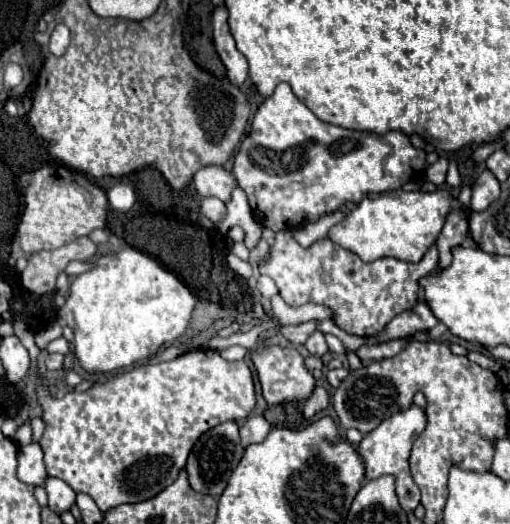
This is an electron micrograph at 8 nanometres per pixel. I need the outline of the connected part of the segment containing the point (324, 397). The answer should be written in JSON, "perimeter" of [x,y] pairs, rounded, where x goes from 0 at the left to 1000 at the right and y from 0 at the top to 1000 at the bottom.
{"perimeter":[[[620,737],[616,752],[612,752],[612,756],[608,756],[608,760],[596,767],[596,775],[592,775],[592,790],[596,790],[596,798],[604,802],[604,798],[612,798],[620,786],[635,782],[635,779],[643,775],[643,767],[647,767],[643,748],[639,748],[635,740]]]}

